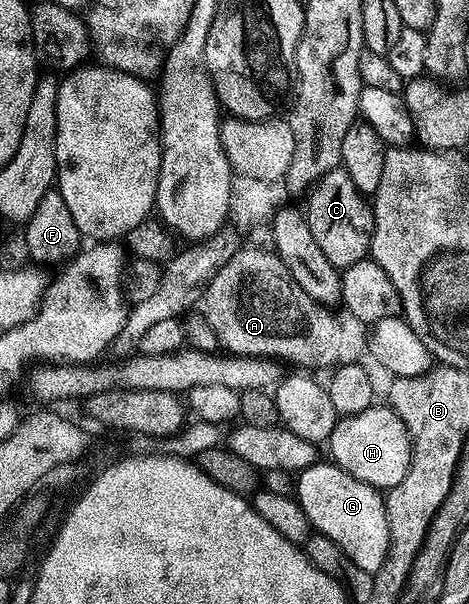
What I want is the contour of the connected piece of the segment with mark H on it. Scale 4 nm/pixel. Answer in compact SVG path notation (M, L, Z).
M374 403L359 415L341 417L331 431L327 448L333 456L330 458L343 471L363 483L374 485L379 491L388 491L399 484L403 475L407 475L413 454L413 442L409 440L403 419L385 403Z

